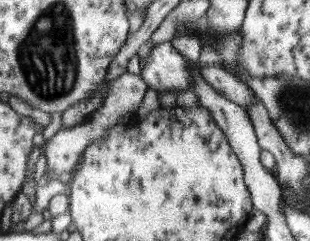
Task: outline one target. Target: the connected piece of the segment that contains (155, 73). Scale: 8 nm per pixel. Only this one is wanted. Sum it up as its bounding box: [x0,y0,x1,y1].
[141,42,193,107]

